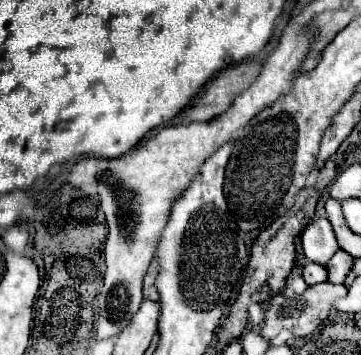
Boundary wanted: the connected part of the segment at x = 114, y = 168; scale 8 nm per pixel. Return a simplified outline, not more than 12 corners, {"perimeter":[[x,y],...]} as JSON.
{"perimeter":[[286,27],[254,83],[212,121],[154,129],[82,159],[108,221],[96,339],[116,337],[174,197],[222,143],[290,91],[310,47]]}

